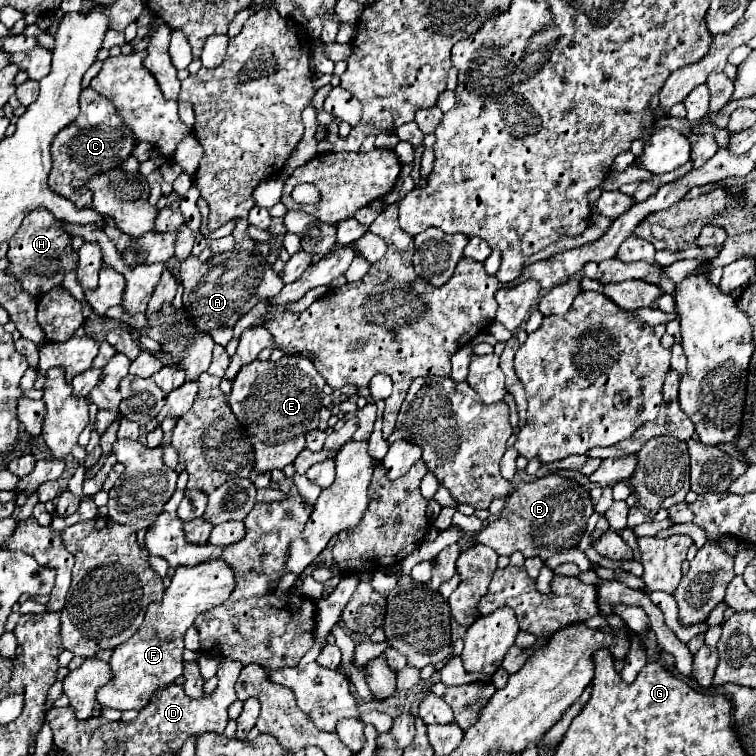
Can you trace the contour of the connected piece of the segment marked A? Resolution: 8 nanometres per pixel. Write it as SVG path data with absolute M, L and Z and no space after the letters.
M246 218L238 220L238 224L232 232L232 236L236 240L234 250L214 254L214 258L210 262L200 262L198 258L190 258L190 256L180 262L180 280L184 286L184 312L186 312L186 316L190 316L190 322L194 324L194 328L198 328L198 332L210 332L214 328L234 328L234 324L240 320L240 316L244 316L260 300L268 300L268 296L278 294L284 286L284 282L276 276L276 272L266 262L266 258L254 248L254 240L246 234L246 226L248 226Z

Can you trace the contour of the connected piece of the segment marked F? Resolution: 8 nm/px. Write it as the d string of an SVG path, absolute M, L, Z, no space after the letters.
M222 560L196 564L192 568L186 568L186 566L176 568L176 574L172 576L170 586L164 590L162 600L150 604L150 608L146 610L142 628L138 628L138 632L134 632L134 636L126 640L126 644L120 644L118 648L114 648L114 652L102 650L96 654L96 658L104 662L110 660L108 664L112 670L110 684L98 688L96 702L116 710L144 708L152 692L168 686L182 674L184 632L192 626L198 614L228 600L232 590L234 590L234 574L228 568L228 564Z

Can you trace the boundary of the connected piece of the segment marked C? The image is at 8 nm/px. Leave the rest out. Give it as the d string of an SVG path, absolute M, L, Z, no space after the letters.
M86 88L80 94L78 118L72 124L68 124L66 128L62 128L62 132L58 132L58 136L54 138L54 144L50 146L54 164L50 170L48 184L56 194L72 200L78 208L86 208L86 206L90 206L92 194L84 188L84 180L96 172L116 168L118 160L124 160L130 156L134 144L136 144L136 140L132 134L128 136L128 130L124 128L122 120L118 118L114 104L108 102L106 98L102 98L92 88Z

